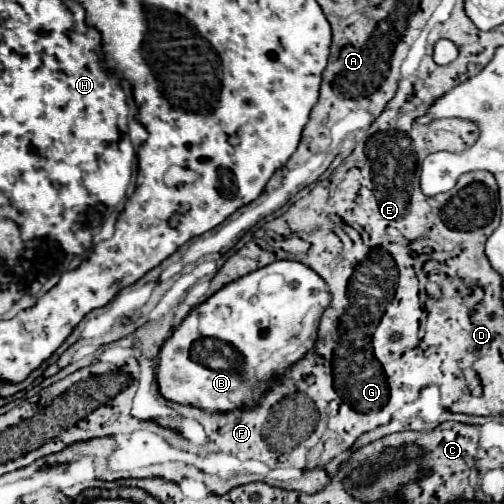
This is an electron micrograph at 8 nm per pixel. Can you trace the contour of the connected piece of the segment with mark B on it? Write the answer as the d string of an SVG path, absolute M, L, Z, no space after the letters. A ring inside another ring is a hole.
M280 259L250 275L226 283L198 307L194 307L172 335L160 347L158 359L158 391L166 401L192 405L212 413L230 413L234 409L256 409L260 399L276 381L276 375L286 375L290 365L298 363L312 351L318 339L318 323L324 309L330 305L330 291L324 279L300 261Z

